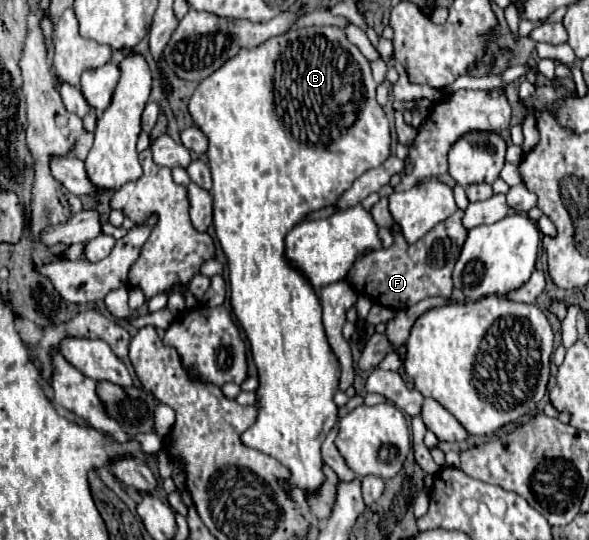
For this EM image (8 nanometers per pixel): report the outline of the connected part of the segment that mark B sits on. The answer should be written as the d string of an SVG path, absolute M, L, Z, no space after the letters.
M307 27L307 29L289 31L285 35L277 35L277 37L265 41L263 45L259 45L251 51L249 49L239 51L233 59L229 59L229 63L225 63L213 75L209 75L209 79L201 81L199 87L195 89L191 101L189 101L189 113L191 113L193 121L209 137L207 157L211 159L211 175L213 175L213 223L215 223L217 239L219 239L219 243L221 243L221 247L227 255L227 263L229 263L231 305L233 305L233 311L235 311L235 315L237 315L237 319L239 319L241 327L245 329L245 335L251 343L253 361L259 369L259 381L261 381L259 391L257 391L259 407L261 407L259 417L257 417L255 425L249 427L241 435L241 441L247 447L259 449L261 453L271 455L277 461L281 461L283 465L287 465L289 471L291 471L291 483L295 483L303 491L317 491L317 487L325 479L325 475L321 471L323 461L321 461L319 449L321 449L321 443L325 441L325 435L337 423L337 405L333 403L333 395L337 391L339 367L337 367L337 359L335 359L335 355L333 355L333 351L331 351L331 347L325 339L325 331L323 331L323 323L321 323L319 297L317 297L315 289L309 285L309 281L285 261L283 241L285 241L285 235L293 229L293 225L297 225L307 213L317 211L321 207L333 205L337 201L337 197L343 191L347 191L357 177L363 175L363 171L379 167L389 157L389 145L391 145L389 121L387 121L385 111L381 109L381 105L375 101L375 87L377 87L377 83L371 77L369 61L365 59L365 55L361 57L361 51L353 43L347 41L345 33L339 27Z

